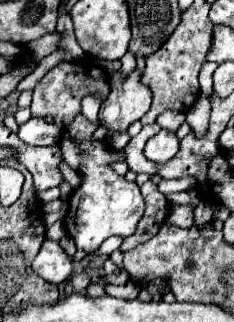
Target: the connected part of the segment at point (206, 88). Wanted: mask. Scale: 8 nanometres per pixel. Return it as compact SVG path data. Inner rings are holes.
M205 63L199 73L199 85L201 85L201 97L211 97L213 93L213 71L217 69L215 63Z

